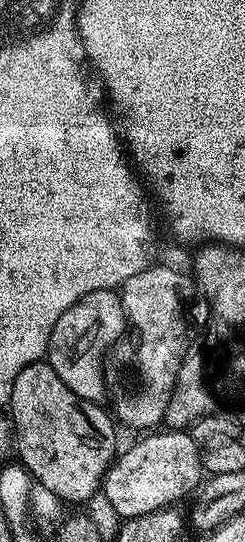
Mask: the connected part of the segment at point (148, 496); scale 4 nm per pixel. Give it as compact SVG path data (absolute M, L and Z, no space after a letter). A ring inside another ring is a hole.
M166 429L165 434L157 433L161 432L146 433L138 437L141 439L130 450L122 449L105 474L103 495L122 519L172 507L202 485L203 450L197 447L196 440L185 430Z

